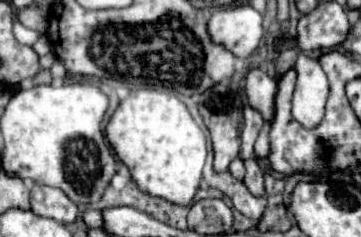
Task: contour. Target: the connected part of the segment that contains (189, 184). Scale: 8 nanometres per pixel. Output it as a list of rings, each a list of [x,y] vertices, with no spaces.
[[[153,88],[133,90],[111,116],[107,140],[145,194],[165,198],[179,206],[193,202],[207,158],[207,136],[175,94]]]

